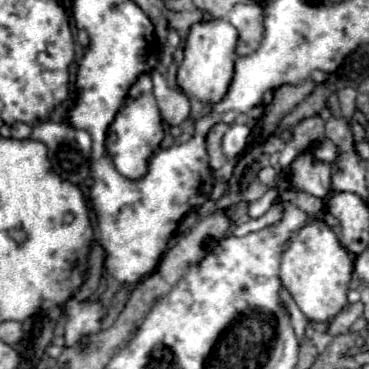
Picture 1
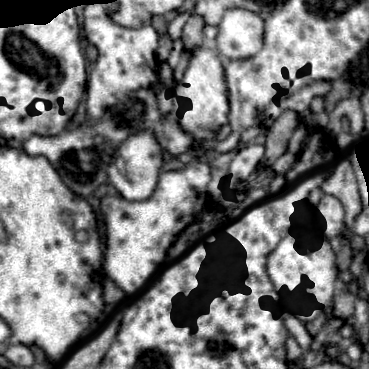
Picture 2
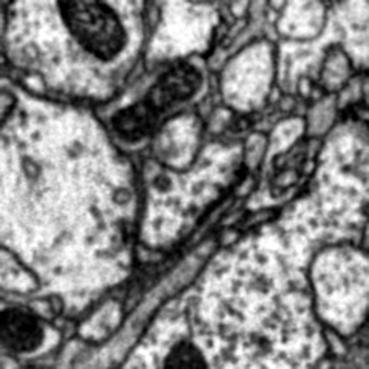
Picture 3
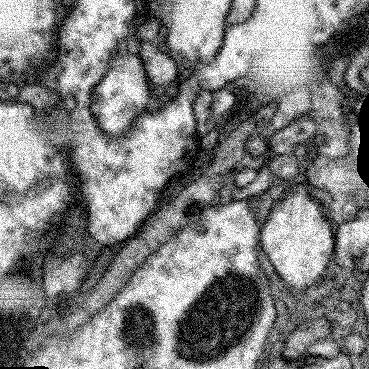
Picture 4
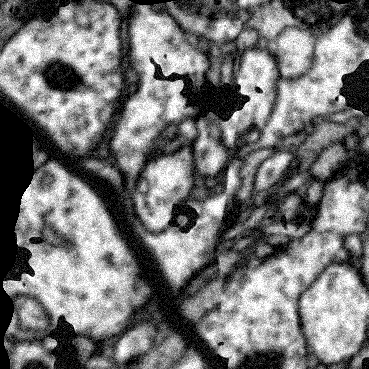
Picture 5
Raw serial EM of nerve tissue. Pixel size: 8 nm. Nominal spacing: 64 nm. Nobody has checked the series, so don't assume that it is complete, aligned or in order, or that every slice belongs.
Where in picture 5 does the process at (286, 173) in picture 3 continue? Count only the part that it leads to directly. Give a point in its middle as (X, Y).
(289, 209)

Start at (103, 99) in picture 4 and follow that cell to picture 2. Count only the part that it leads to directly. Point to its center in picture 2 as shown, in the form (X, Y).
(143, 157)

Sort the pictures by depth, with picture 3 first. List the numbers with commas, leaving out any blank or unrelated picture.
3, 2, 5, 1, 4

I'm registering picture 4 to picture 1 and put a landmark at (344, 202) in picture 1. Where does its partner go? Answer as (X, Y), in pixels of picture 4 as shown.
(328, 175)

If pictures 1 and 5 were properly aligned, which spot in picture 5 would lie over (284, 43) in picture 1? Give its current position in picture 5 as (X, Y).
(331, 73)

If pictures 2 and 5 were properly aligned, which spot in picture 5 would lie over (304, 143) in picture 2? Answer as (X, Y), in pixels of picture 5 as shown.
(340, 158)

